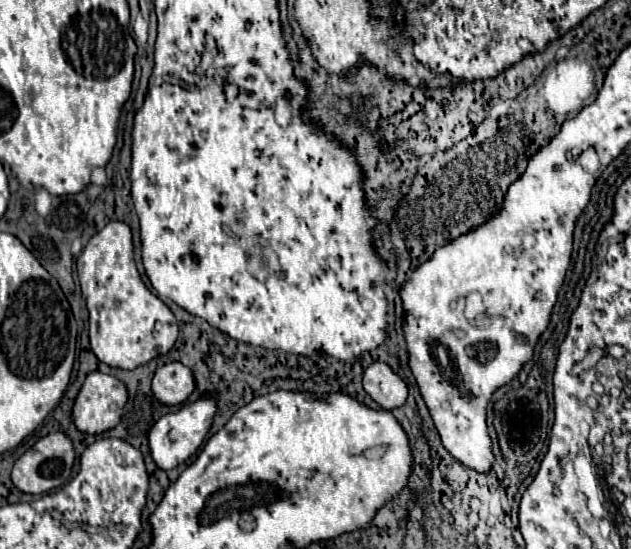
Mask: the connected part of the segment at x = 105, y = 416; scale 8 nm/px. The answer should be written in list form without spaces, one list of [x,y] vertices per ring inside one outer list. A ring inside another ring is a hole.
[[[99,371],[89,373],[73,405],[75,427],[87,435],[113,429],[123,415],[127,397],[127,387],[117,377]]]

